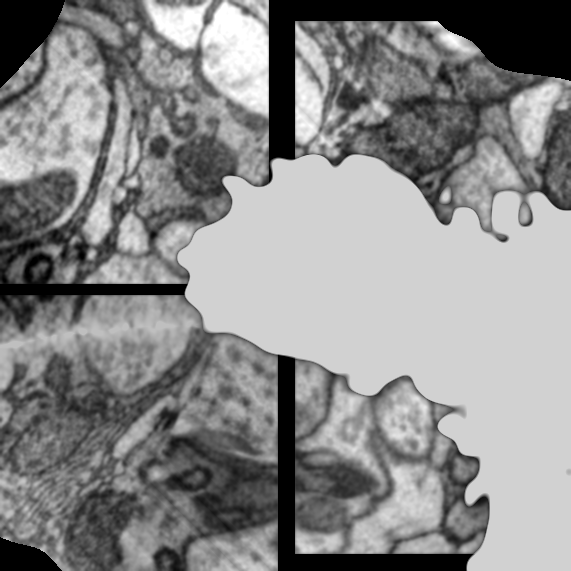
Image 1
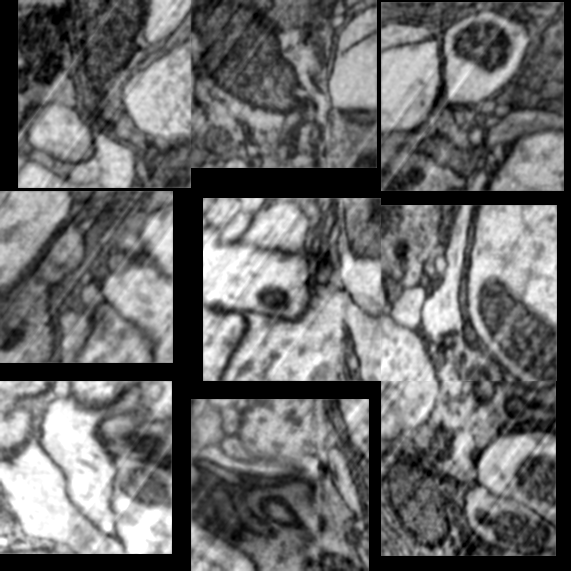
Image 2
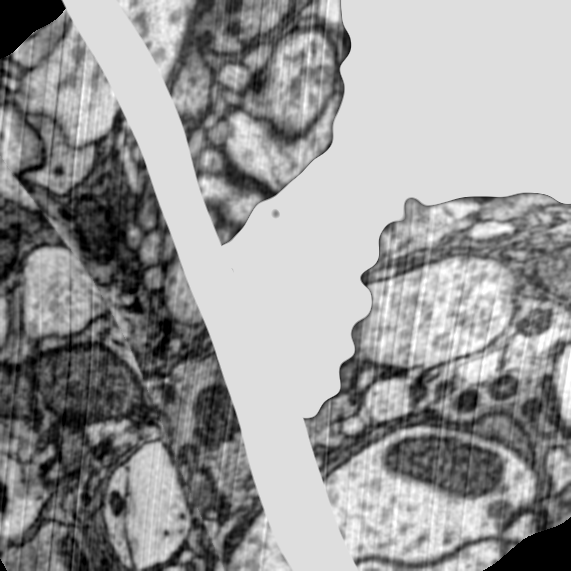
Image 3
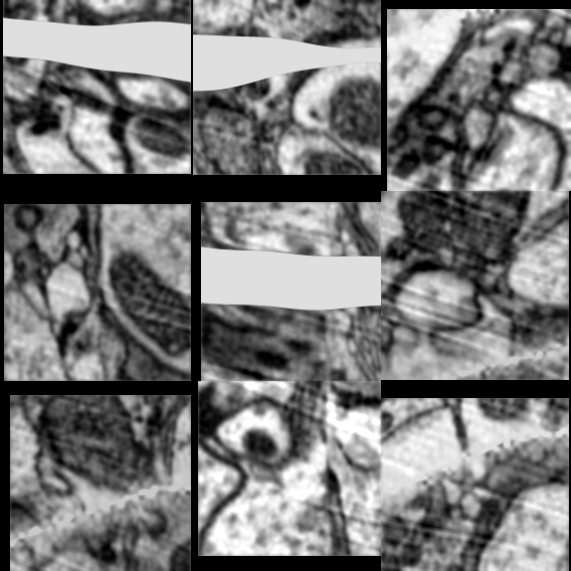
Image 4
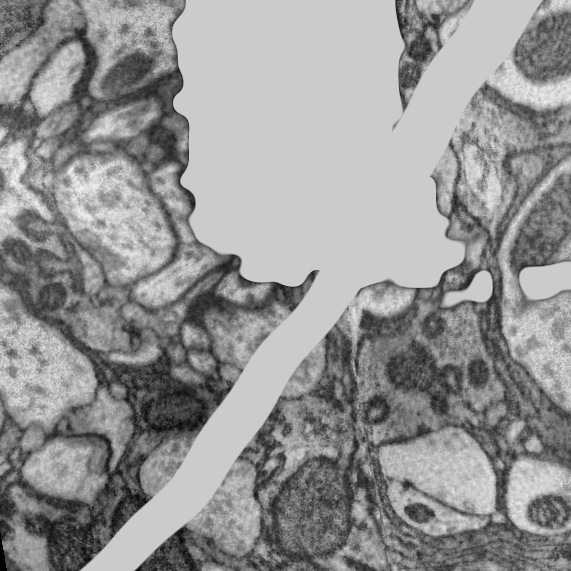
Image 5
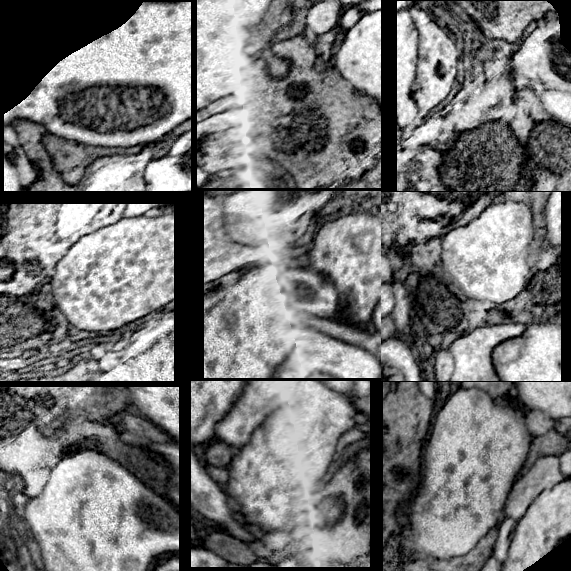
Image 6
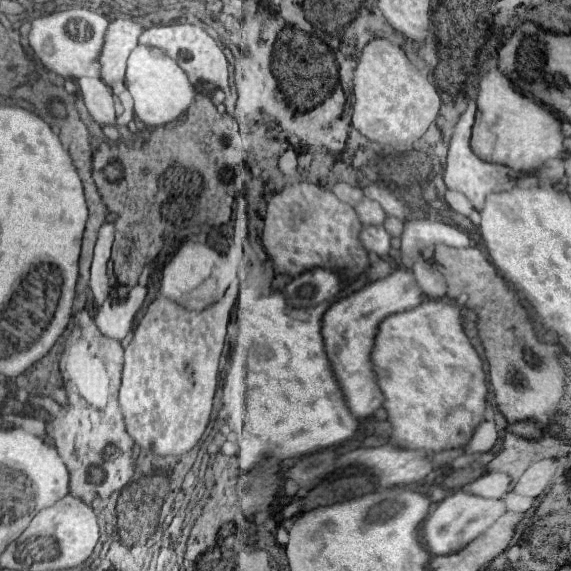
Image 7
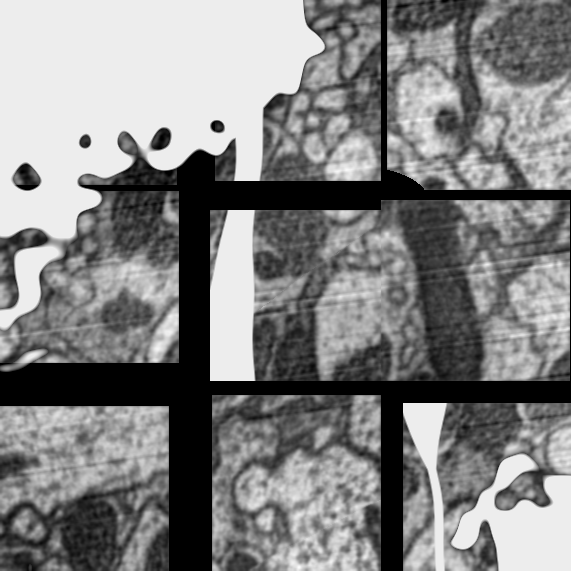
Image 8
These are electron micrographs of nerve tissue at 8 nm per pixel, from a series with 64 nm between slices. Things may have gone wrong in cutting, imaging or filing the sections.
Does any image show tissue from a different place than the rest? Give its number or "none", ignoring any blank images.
8

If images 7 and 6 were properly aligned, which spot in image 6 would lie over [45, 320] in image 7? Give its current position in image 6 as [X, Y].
[120, 124]

